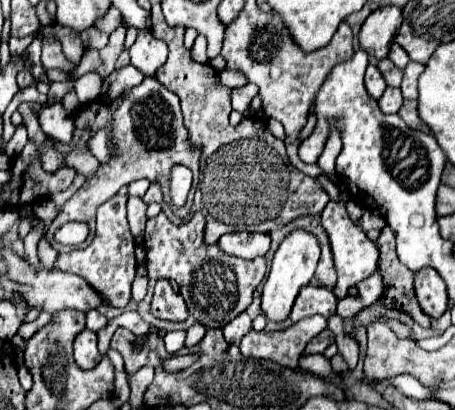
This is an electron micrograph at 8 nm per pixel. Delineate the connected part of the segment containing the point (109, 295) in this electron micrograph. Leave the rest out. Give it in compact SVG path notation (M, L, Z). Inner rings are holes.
M114 195L108 199L102 207L98 207L98 217L96 217L96 235L94 241L86 249L74 249L70 253L60 253L56 257L54 267L66 273L74 273L102 297L102 301L110 307L120 307L124 309L128 301L132 299L130 287L136 275L136 241L134 235L130 233L128 219L126 219L126 199L128 195Z

